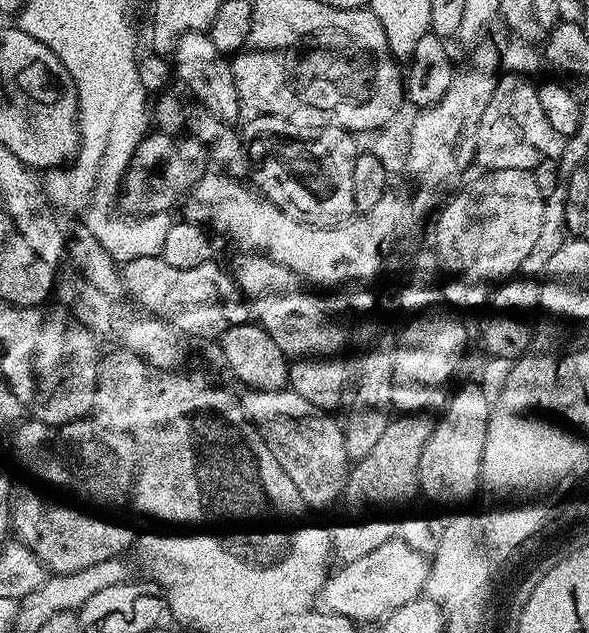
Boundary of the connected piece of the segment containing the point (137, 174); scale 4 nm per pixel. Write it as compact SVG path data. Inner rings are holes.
M160 130L150 131L139 142L125 171L119 193L120 211L131 216L169 212L188 196L195 182L207 171L207 153L194 136Z

